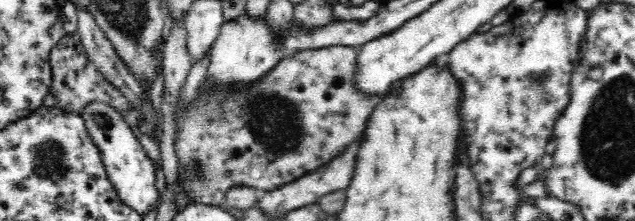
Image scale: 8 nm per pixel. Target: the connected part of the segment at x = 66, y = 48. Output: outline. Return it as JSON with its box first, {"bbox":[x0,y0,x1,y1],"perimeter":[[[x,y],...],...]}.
{"bbox":[50,33,131,116],"perimeter":[[[79,33],[64,35],[50,52],[52,86],[51,93],[56,97],[57,106],[68,113],[80,113],[89,103],[100,100],[119,108],[124,115],[131,116],[131,107],[128,100],[118,88],[96,70],[88,60],[84,45],[80,43]]]}

